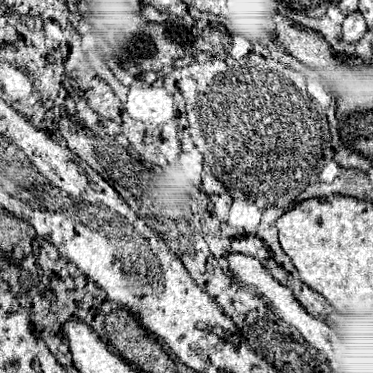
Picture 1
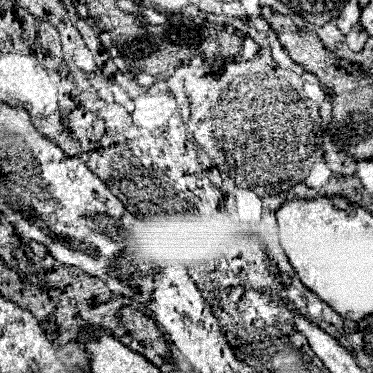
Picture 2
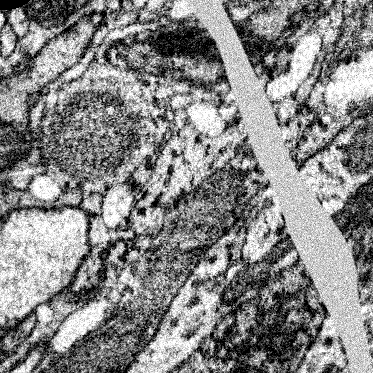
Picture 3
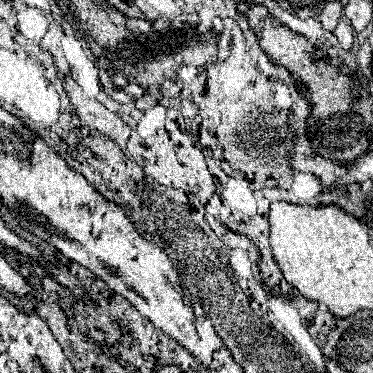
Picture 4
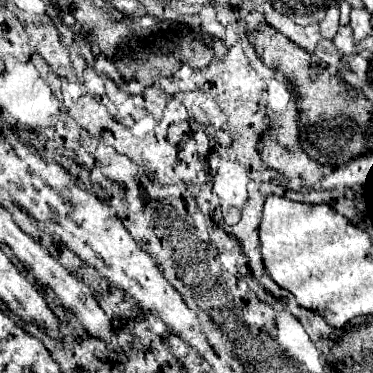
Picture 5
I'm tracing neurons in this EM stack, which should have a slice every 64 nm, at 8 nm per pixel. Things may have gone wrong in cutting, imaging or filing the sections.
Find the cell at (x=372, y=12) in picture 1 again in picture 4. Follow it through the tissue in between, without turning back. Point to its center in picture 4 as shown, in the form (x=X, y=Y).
(x=361, y=14)

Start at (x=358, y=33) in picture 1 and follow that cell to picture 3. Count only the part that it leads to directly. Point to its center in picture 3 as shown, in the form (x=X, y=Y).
(x=7, y=41)

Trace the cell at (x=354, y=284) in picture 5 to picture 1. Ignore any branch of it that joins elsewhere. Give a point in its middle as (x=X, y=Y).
(x=347, y=250)

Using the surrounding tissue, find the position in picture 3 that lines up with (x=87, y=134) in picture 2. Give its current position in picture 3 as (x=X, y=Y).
(x=296, y=127)

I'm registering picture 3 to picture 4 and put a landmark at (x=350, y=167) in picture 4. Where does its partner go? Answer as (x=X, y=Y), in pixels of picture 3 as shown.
(x=4, y=175)

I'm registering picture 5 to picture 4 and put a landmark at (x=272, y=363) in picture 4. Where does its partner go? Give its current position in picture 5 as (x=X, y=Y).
(x=269, y=365)

